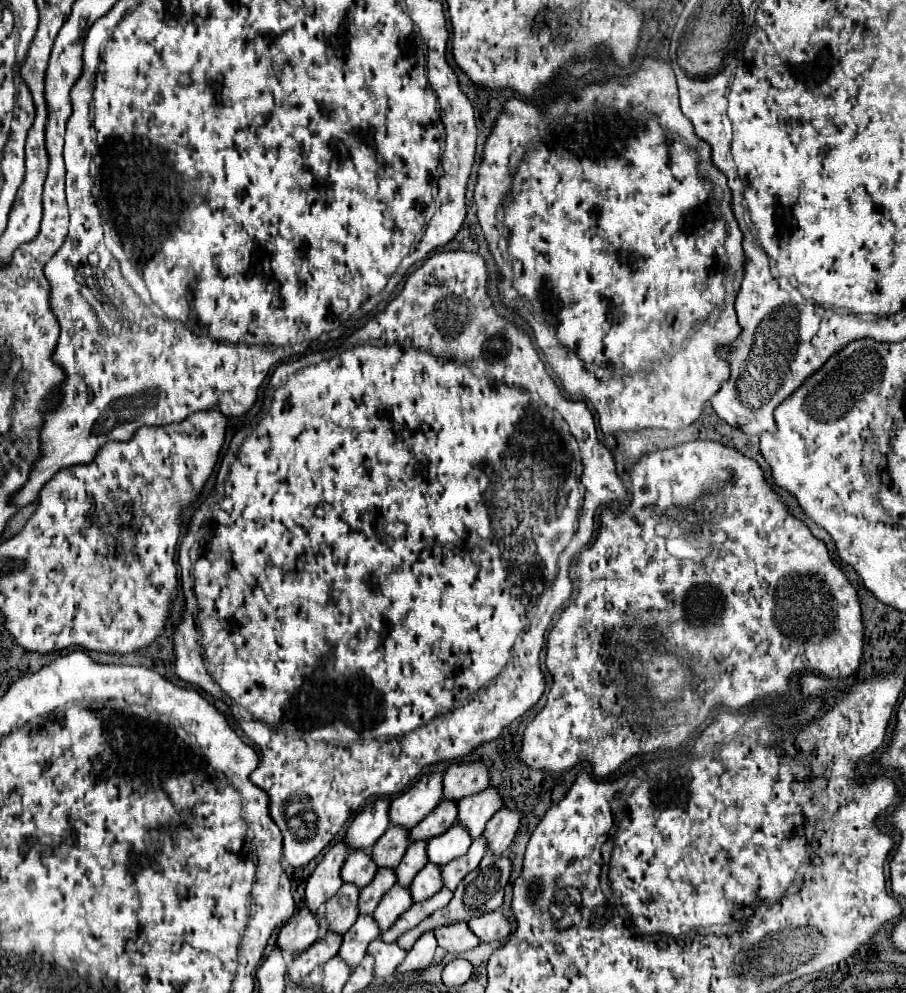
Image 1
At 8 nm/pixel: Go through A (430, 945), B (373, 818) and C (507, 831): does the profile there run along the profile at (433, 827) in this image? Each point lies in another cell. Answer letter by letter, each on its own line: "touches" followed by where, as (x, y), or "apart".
A: apart
B: apart
C: apart

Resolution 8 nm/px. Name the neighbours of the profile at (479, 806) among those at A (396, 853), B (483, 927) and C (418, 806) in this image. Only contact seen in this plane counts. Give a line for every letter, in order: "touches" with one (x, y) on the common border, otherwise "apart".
A: apart
B: apart
C: apart

